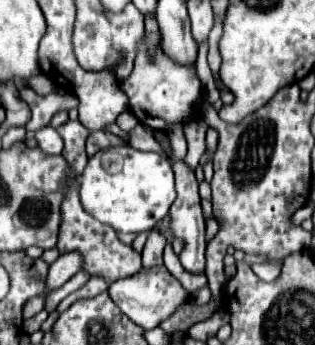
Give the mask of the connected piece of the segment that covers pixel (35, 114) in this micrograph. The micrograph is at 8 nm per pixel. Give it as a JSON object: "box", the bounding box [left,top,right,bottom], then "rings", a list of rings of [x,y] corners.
{"box":[20,87,78,131],"rings":[[[28,87],[20,89],[20,97],[30,105],[32,119],[26,123],[26,131],[38,131],[44,127],[44,123],[50,123],[50,119],[58,111],[70,111],[78,107],[78,97],[72,93],[50,93],[46,97],[34,93]]]}

